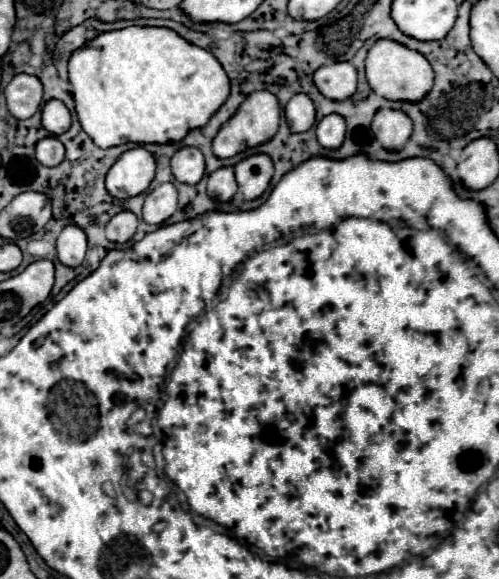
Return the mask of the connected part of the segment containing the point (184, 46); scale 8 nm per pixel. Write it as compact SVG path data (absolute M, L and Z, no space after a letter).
M130 26L124 30L112 30L112 32L104 32L102 36L96 36L94 40L90 40L90 44L86 44L86 48L78 48L78 52L74 52L74 56L70 58L68 64L68 72L70 72L70 84L72 84L72 96L76 102L76 112L78 112L78 120L84 128L84 132L94 140L96 146L100 148L112 148L118 144L178 144L186 138L186 134L194 128L202 128L206 126L206 122L212 118L212 114L226 102L228 94L230 94L230 80L224 72L224 68L218 64L218 60L214 58L212 52L194 46L190 42L186 42L184 38L180 38L174 30L170 28L148 28L148 26Z

